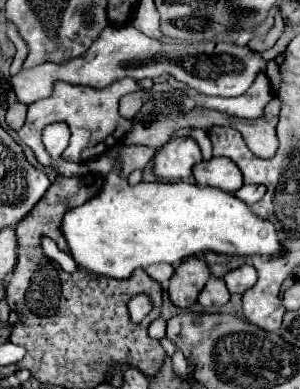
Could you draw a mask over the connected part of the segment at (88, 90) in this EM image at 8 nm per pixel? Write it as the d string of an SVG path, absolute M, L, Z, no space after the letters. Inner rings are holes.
M123 78L115 81L105 89L93 89L89 85L71 85L71 83L55 83L53 95L47 99L41 99L35 105L29 105L25 125L17 131L19 139L33 149L37 161L47 167L51 163L51 157L41 141L41 133L51 123L67 123L71 129L71 141L69 147L63 151L63 157L73 163L87 163L91 159L97 159L99 155L107 153L111 147L115 147L127 131L131 131L135 119L125 119L119 115L119 99L123 95L143 91L143 100L160 100L165 98L164 93L153 94L139 87L139 83L132 78ZM99 145L99 147L97 147Z

